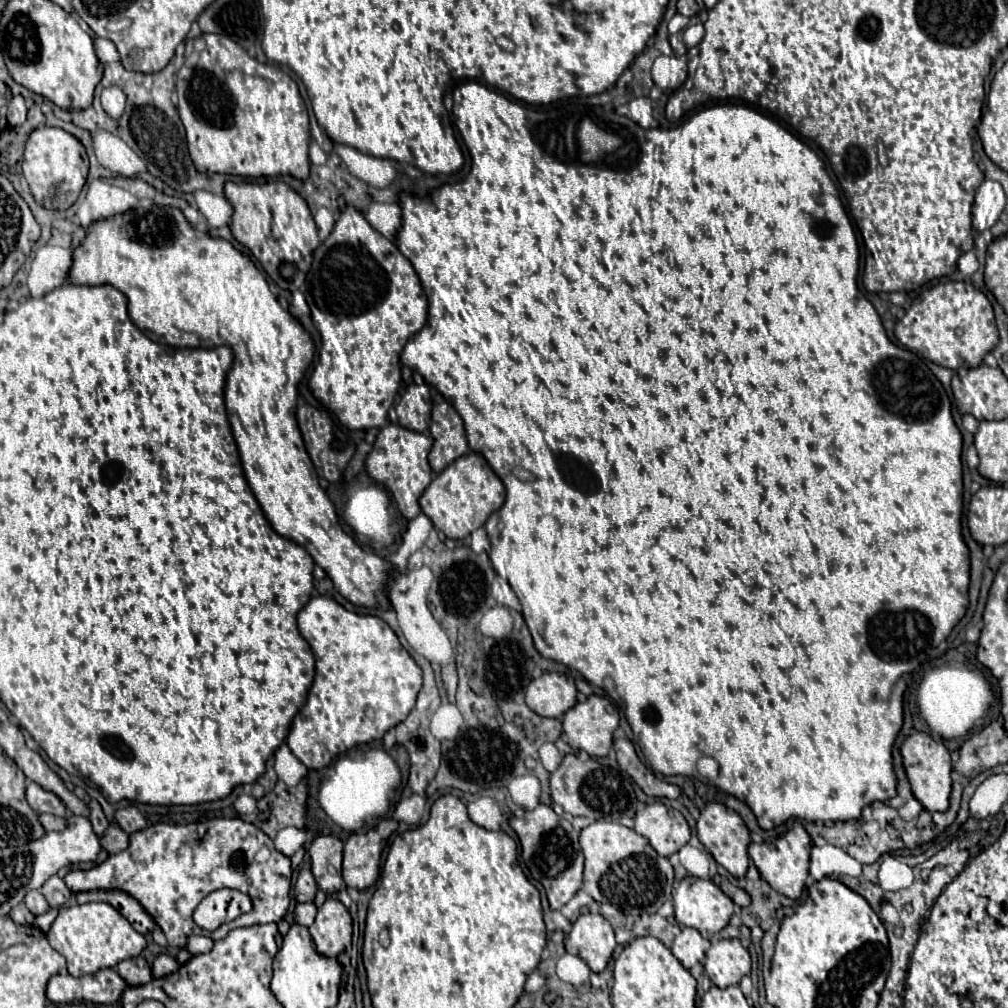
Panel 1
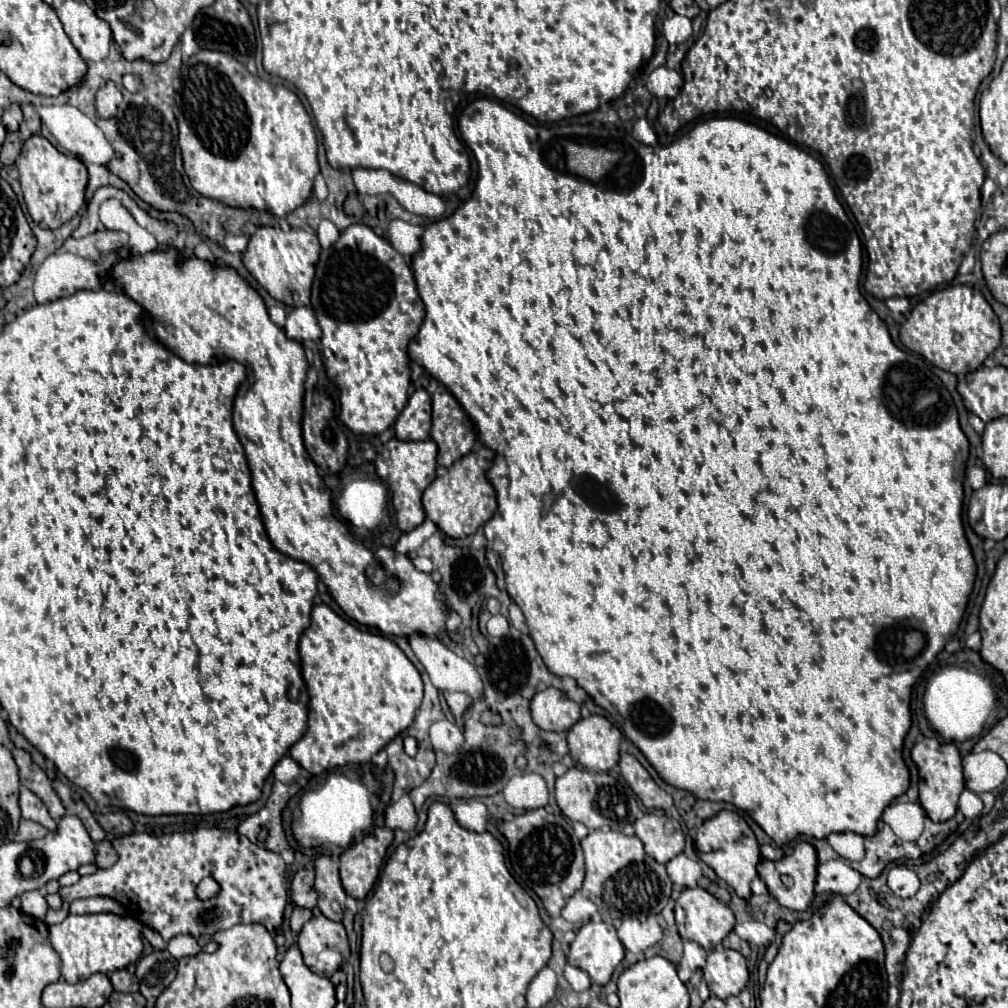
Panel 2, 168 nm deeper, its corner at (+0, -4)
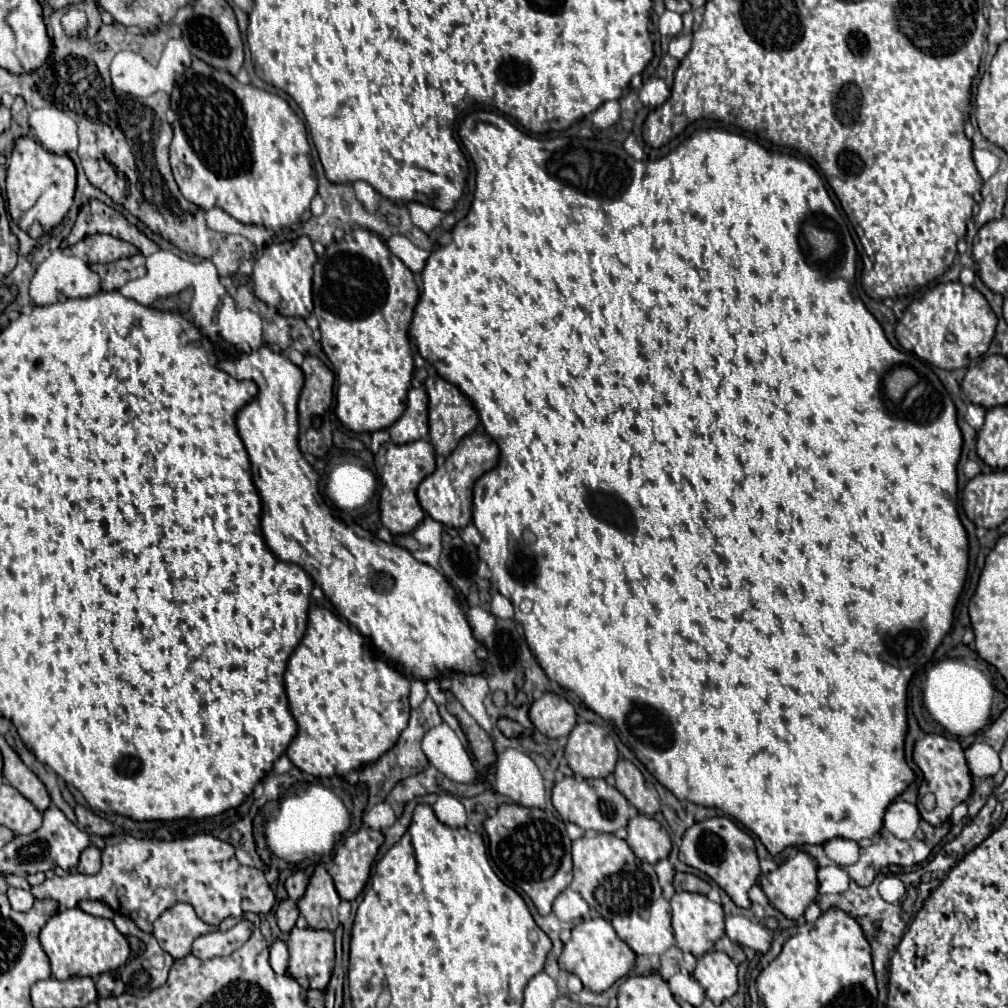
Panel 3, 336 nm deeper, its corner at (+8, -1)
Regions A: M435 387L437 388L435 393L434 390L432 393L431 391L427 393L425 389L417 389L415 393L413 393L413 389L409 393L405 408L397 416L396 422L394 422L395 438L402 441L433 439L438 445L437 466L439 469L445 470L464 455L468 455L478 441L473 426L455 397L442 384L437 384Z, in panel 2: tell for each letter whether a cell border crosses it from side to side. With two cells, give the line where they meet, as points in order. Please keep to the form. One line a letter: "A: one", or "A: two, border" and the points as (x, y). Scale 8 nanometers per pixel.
A: two, border (431, 393), (431, 415), (430, 437)

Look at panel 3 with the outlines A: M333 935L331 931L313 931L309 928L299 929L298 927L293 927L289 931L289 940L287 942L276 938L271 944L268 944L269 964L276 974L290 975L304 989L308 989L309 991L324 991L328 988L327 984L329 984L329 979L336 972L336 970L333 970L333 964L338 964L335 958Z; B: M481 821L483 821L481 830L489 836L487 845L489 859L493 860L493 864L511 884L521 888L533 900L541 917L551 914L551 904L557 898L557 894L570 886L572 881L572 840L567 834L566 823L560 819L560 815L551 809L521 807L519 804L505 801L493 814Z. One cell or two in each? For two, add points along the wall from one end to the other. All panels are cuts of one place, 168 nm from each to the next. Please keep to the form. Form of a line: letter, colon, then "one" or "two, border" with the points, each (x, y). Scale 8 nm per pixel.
A: two, border (286, 942), (288, 954), (287, 970), (289, 974)
B: one

